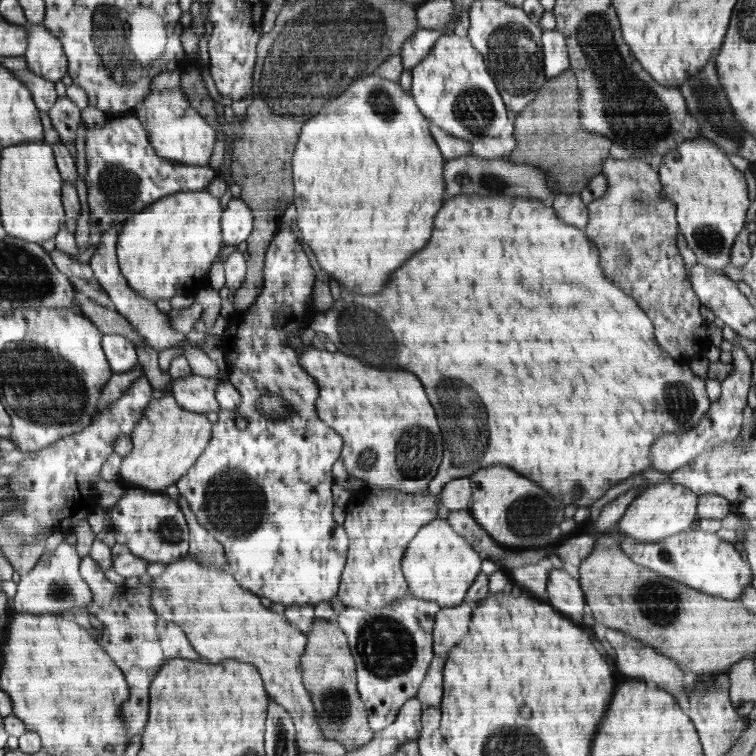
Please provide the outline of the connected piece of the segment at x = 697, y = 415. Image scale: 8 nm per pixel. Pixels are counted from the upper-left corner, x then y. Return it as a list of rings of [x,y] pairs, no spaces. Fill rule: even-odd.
[[[456,195],[450,198],[452,200],[448,198],[444,200],[446,210],[442,210],[442,214],[438,214],[434,222],[434,238],[430,240],[430,246],[426,246],[426,250],[416,252],[414,258],[410,258],[410,262],[402,266],[402,270],[396,270],[394,278],[382,292],[382,316],[388,318],[386,322],[390,322],[390,330],[394,330],[394,334],[404,336],[404,338],[398,338],[398,342],[404,344],[406,358],[398,358],[398,360],[402,362],[410,360],[410,364],[406,364],[406,370],[418,374],[418,378],[426,382],[426,390],[430,390],[430,402],[438,406],[438,418],[442,418],[442,430],[446,430],[446,458],[442,461],[437,476],[420,494],[441,495],[445,486],[457,478],[469,477],[471,474],[476,474],[478,470],[489,469],[490,466],[510,466],[512,470],[518,470],[518,472],[522,470],[526,478],[534,478],[538,486],[546,486],[546,490],[554,494],[554,500],[562,504],[590,506],[600,496],[604,496],[604,492],[610,490],[614,484],[619,485],[620,480],[626,480],[632,474],[652,468],[650,448],[656,438],[664,434],[684,435],[700,424],[701,418],[710,408],[710,400],[704,390],[704,378],[698,378],[687,362],[676,360],[666,353],[659,343],[656,344],[656,340],[652,342],[656,325],[638,306],[635,299],[626,295],[614,282],[608,282],[604,278],[602,268],[598,266],[599,251],[596,250],[596,244],[586,236],[585,229],[569,224],[566,226],[567,223],[558,218],[553,207],[546,207],[542,200],[480,195]],[[574,488],[582,488],[584,494],[580,500],[572,496]]]

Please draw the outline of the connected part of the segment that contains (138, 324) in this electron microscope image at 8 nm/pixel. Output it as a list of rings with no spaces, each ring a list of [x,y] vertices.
[[[112,225],[110,229],[106,229],[102,234],[102,239],[94,247],[95,251],[89,260],[92,267],[95,280],[102,286],[102,289],[108,293],[108,297],[113,304],[113,308],[120,313],[130,324],[146,339],[150,347],[157,351],[179,344],[181,340],[186,338],[186,334],[176,332],[168,320],[166,313],[161,312],[156,307],[156,303],[144,296],[140,296],[136,290],[129,288],[126,283],[125,276],[121,273],[120,263],[117,261],[117,240],[121,231],[120,225]]]

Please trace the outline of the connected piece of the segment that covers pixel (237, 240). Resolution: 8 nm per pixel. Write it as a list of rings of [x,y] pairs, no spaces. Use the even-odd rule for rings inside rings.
[[[240,198],[230,199],[222,217],[226,246],[238,246],[244,243],[253,232],[252,220],[254,220],[253,209],[249,203]]]

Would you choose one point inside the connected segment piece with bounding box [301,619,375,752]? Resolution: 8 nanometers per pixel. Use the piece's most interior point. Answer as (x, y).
(330, 672)

